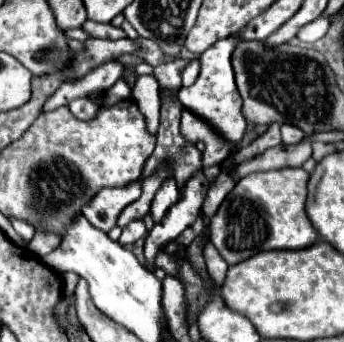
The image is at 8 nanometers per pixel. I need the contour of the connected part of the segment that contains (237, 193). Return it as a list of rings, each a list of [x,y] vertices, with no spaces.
[[[302,167],[256,171],[242,177],[210,221],[210,241],[228,265],[268,249],[304,249],[318,241],[318,231],[306,215],[308,179]]]

